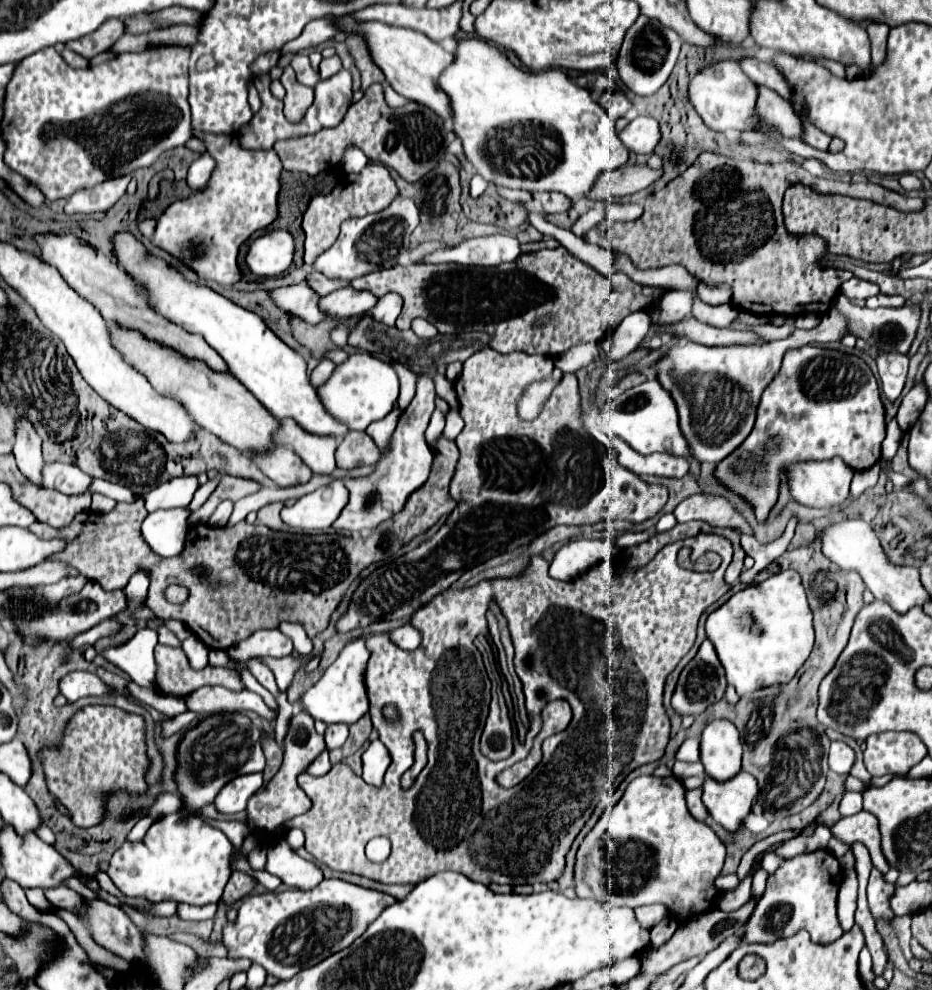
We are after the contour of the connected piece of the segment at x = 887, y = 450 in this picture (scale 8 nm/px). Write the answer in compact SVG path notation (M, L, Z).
M894 417L886 424L886 437L881 445L881 456L885 460L891 460L900 445L904 432L898 426L897 420Z

